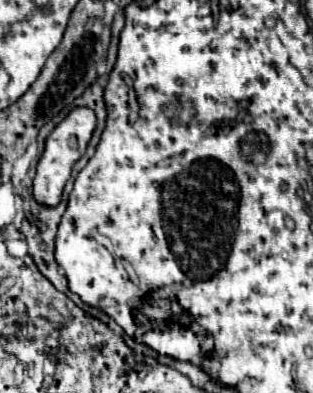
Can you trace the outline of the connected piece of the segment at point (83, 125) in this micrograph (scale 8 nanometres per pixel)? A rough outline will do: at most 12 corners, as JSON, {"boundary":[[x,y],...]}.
{"boundary":[[74,107],[48,135],[34,197],[56,205],[96,127]]}

